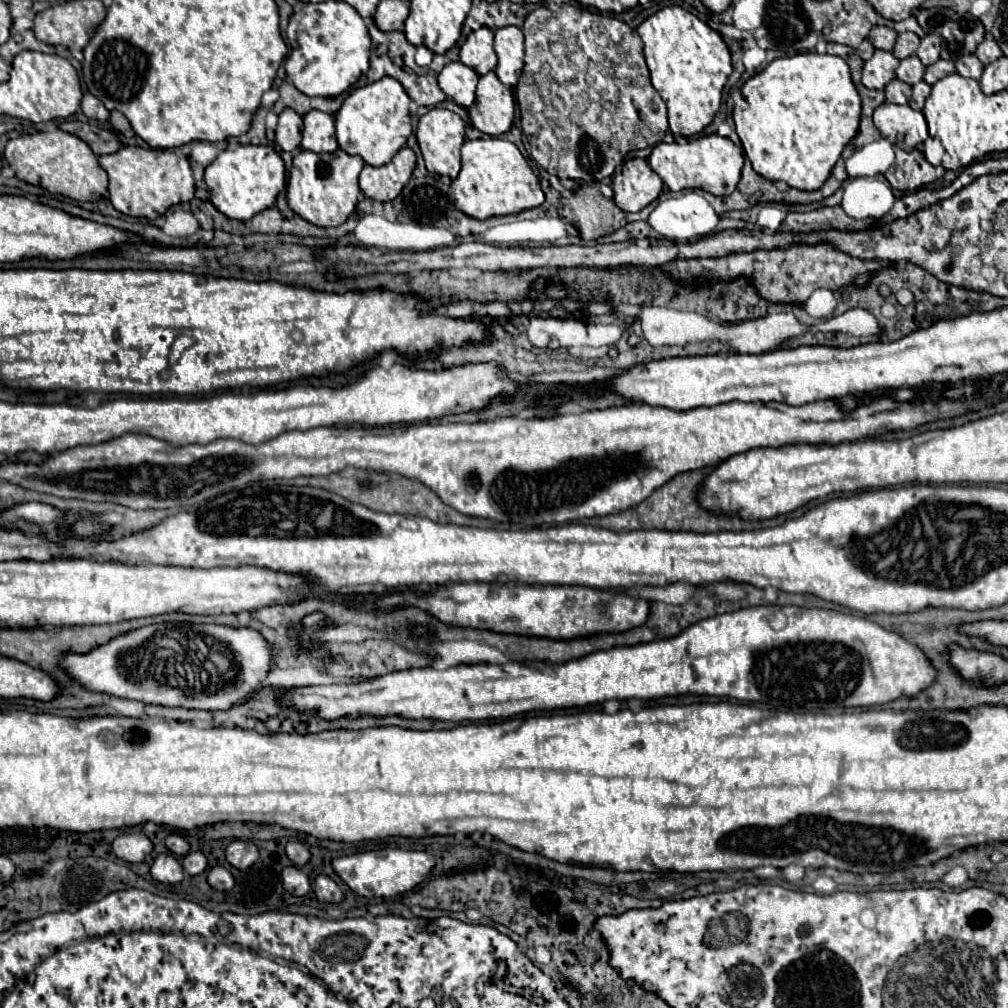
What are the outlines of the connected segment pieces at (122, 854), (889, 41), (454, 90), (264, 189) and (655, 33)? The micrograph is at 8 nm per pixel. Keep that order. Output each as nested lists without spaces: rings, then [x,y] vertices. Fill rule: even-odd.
[[[124,833],[112,841],[112,851],[122,861],[140,863],[152,853],[152,841],[144,833]]]
[[[874,27],[868,35],[870,43],[876,47],[876,49],[884,49],[884,51],[892,51],[894,43],[896,43],[896,37],[898,33],[890,27]]]
[[[454,61],[442,69],[442,73],[438,75],[438,85],[454,103],[468,109],[474,103],[474,89],[478,77],[480,75],[474,69],[460,61]]]
[[[238,145],[232,149],[222,151],[208,167],[204,173],[204,181],[208,185],[208,193],[210,193],[210,201],[212,205],[224,213],[228,219],[238,219],[238,221],[248,221],[254,215],[258,215],[260,211],[272,207],[276,203],[278,193],[284,189],[286,185],[286,167],[282,157],[270,147],[270,145]]]
[[[678,5],[664,7],[648,17],[638,27],[638,35],[644,41],[644,55],[652,75],[652,85],[668,105],[670,131],[682,137],[700,133],[712,123],[720,107],[722,89],[732,73],[730,49],[722,35]]]

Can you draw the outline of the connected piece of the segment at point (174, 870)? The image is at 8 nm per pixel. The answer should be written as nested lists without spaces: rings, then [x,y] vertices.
[[[170,853],[158,855],[158,857],[154,859],[154,863],[152,863],[150,873],[152,873],[152,877],[154,877],[156,881],[170,883],[170,885],[182,881],[182,877],[184,877],[184,871],[182,871],[180,861],[178,861],[174,855],[170,855]]]

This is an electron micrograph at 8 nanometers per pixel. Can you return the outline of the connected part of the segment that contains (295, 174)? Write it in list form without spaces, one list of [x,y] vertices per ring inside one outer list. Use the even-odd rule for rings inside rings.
[[[342,149],[334,153],[318,155],[314,151],[300,151],[294,157],[288,179],[288,205],[302,219],[318,227],[336,227],[342,225],[352,211],[356,209],[360,187],[358,175],[364,167],[364,159],[358,155],[348,155]]]

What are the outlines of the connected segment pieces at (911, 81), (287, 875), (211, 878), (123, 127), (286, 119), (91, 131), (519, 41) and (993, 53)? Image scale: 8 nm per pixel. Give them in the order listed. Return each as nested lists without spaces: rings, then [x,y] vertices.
[[[910,55],[908,59],[902,59],[898,69],[896,69],[896,77],[908,85],[916,85],[918,81],[922,81],[926,67],[920,63],[920,59],[916,55]]]
[[[290,865],[282,871],[282,883],[284,883],[284,889],[288,893],[298,895],[298,897],[302,897],[310,891],[310,879],[294,865]]]
[[[212,867],[208,873],[208,883],[218,891],[230,891],[234,887],[234,877],[224,867]]]
[[[112,111],[112,113],[110,113],[110,125],[112,125],[118,133],[122,133],[122,135],[126,135],[126,137],[134,137],[134,131],[132,131],[128,119],[126,119],[120,111]]]
[[[284,109],[278,117],[278,127],[276,127],[276,143],[284,151],[294,151],[302,143],[302,117],[292,111]]]
[[[62,121],[60,123],[60,129],[72,133],[76,137],[80,137],[82,141],[86,141],[88,147],[94,151],[96,157],[106,155],[106,153],[116,153],[122,147],[122,143],[118,141],[118,137],[116,137],[114,131],[100,129],[100,127],[90,125],[90,123],[82,123],[82,121]]]
[[[502,27],[494,31],[494,49],[498,55],[498,67],[494,69],[498,79],[514,87],[524,67],[524,35],[520,27]]]
[[[986,35],[984,41],[980,43],[980,47],[976,49],[976,57],[984,63],[984,65],[990,65],[992,61],[996,61],[998,57],[1002,57],[1002,51],[998,47],[998,43],[994,41],[992,35]]]

